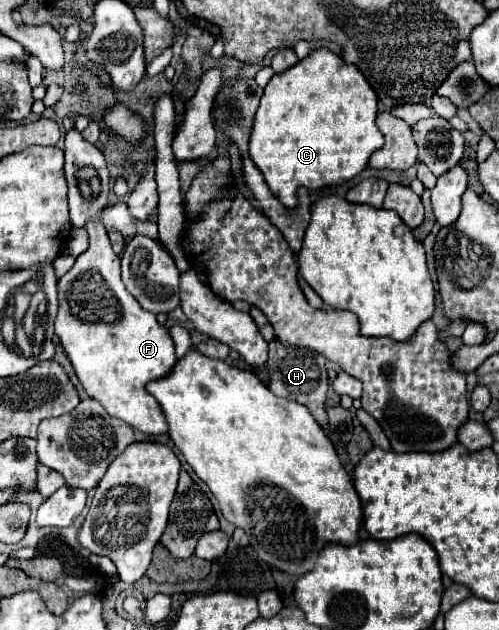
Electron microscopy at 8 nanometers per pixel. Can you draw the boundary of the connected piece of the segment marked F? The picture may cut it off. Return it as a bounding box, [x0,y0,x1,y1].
[55,214,177,436]

